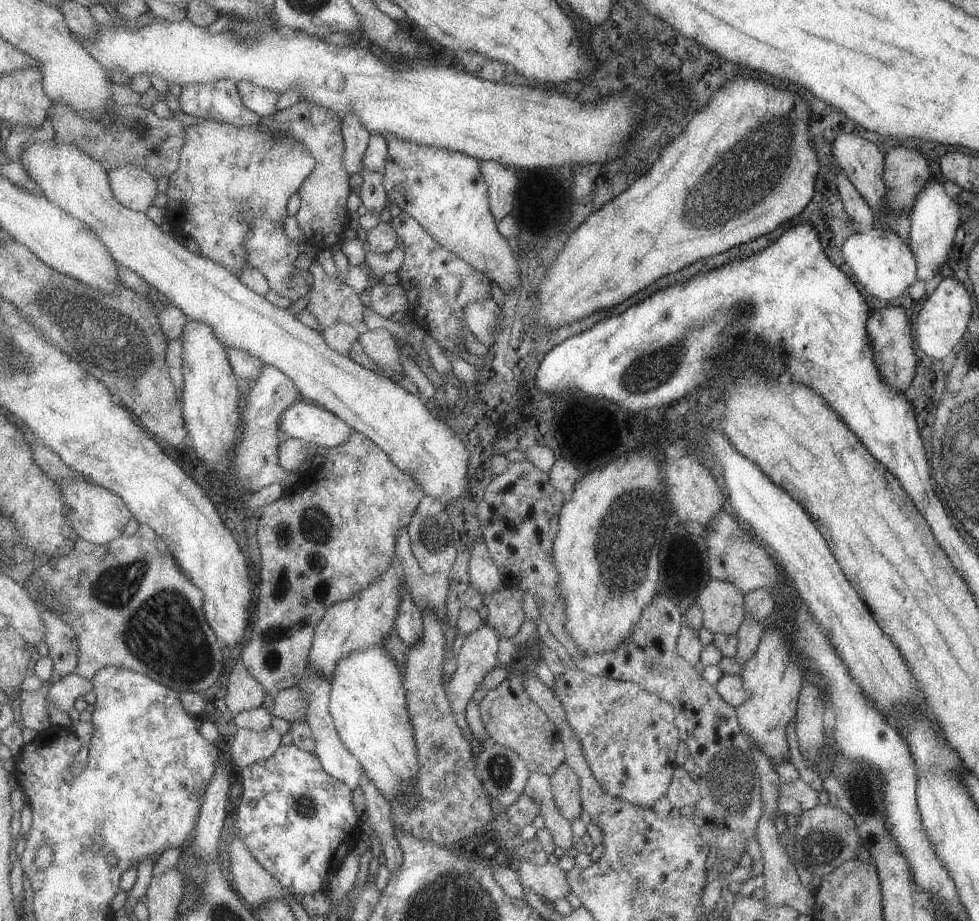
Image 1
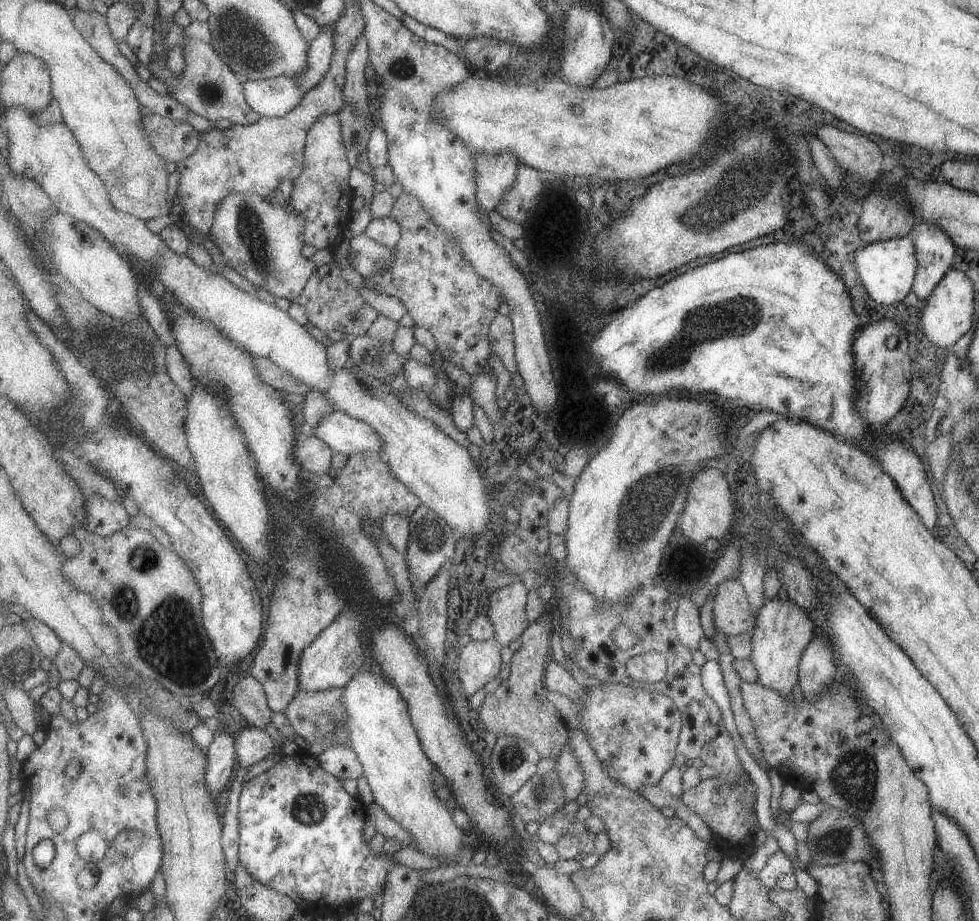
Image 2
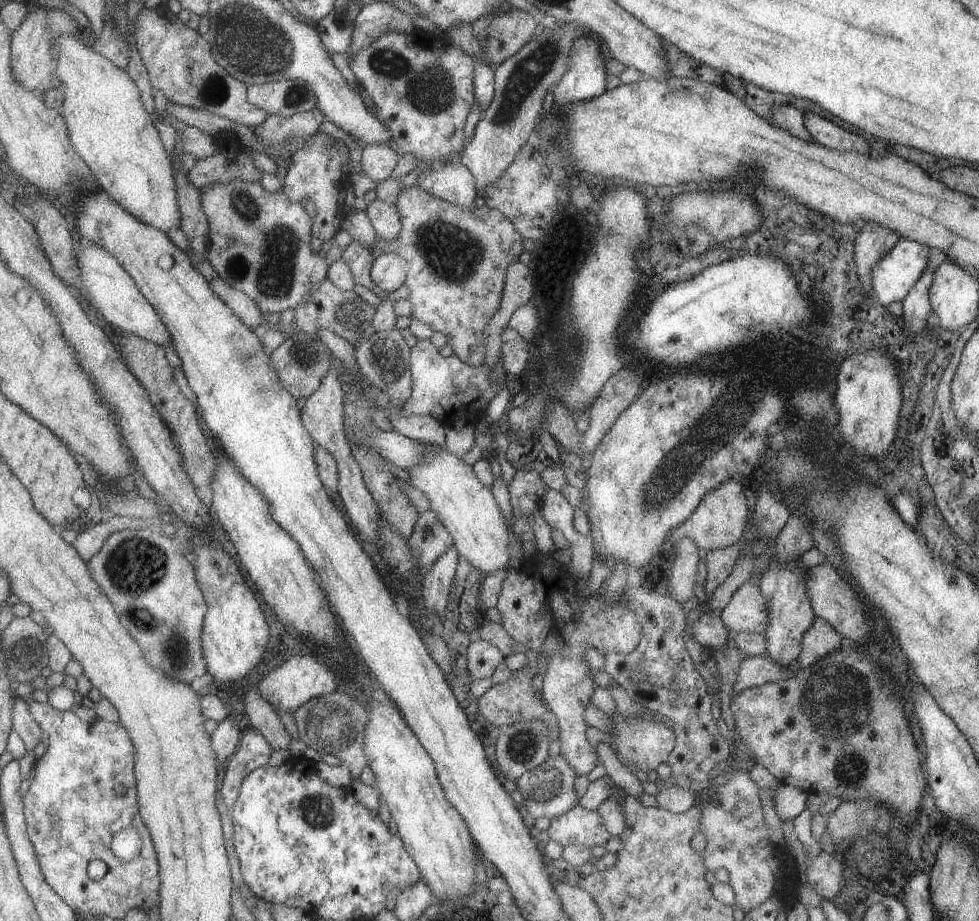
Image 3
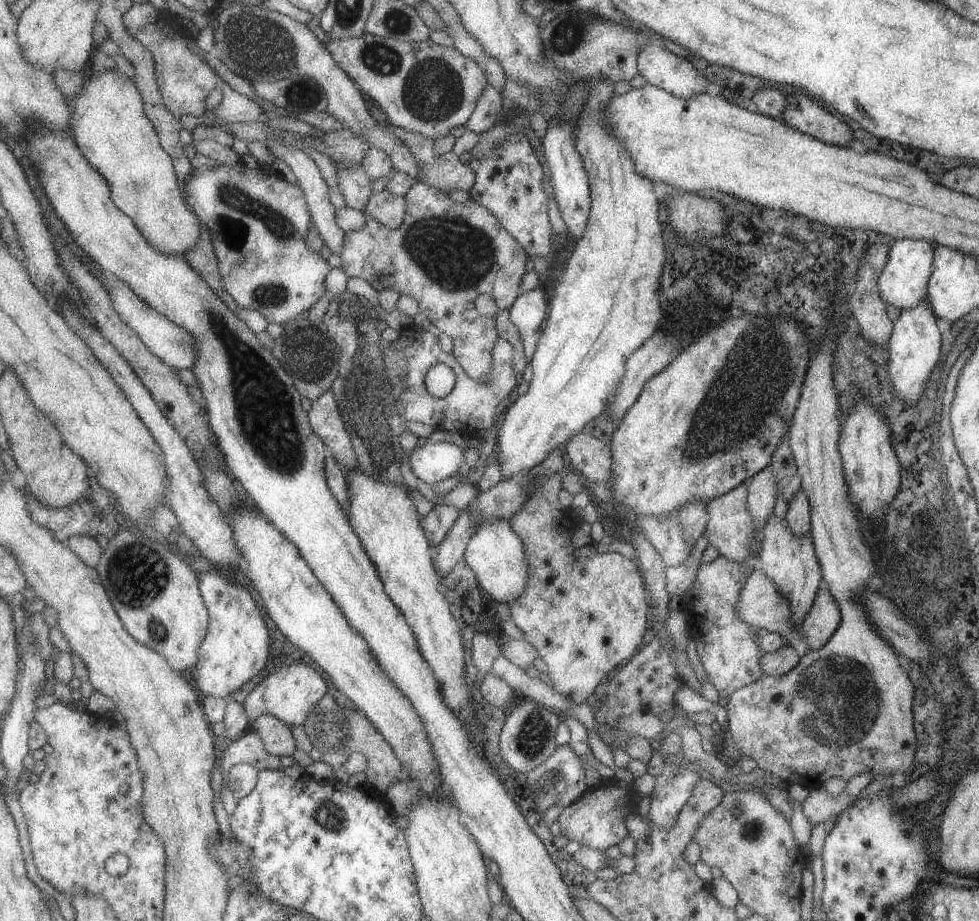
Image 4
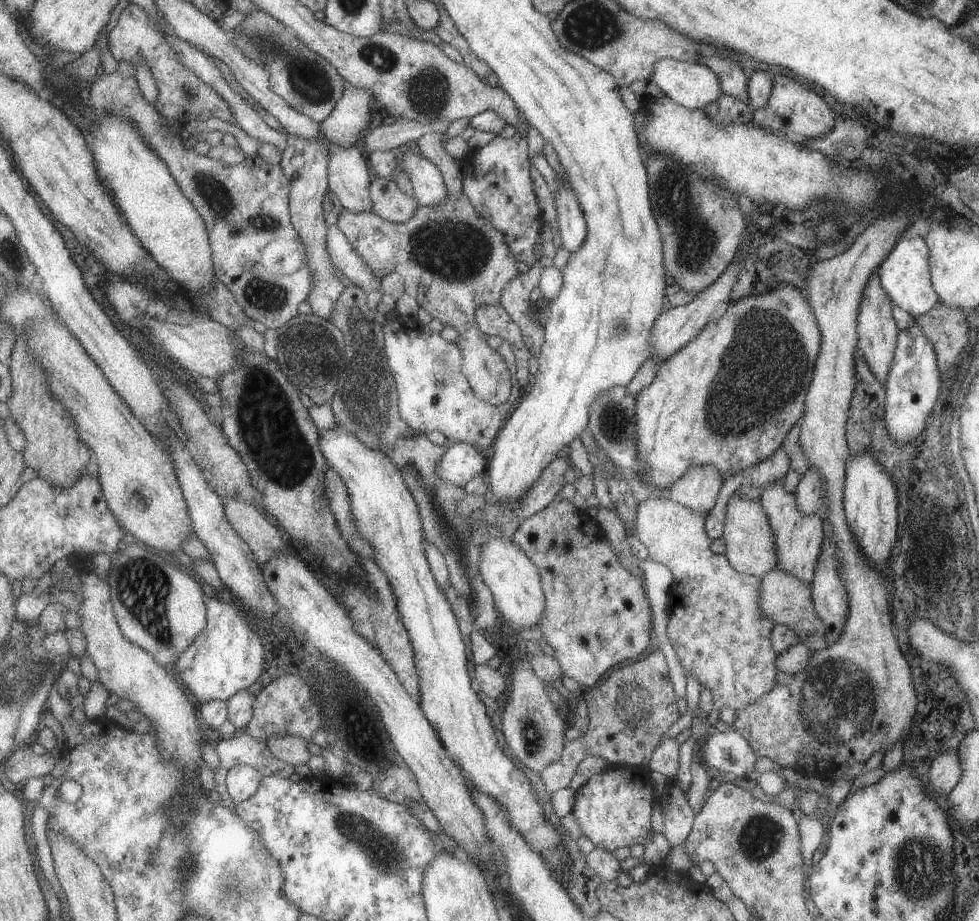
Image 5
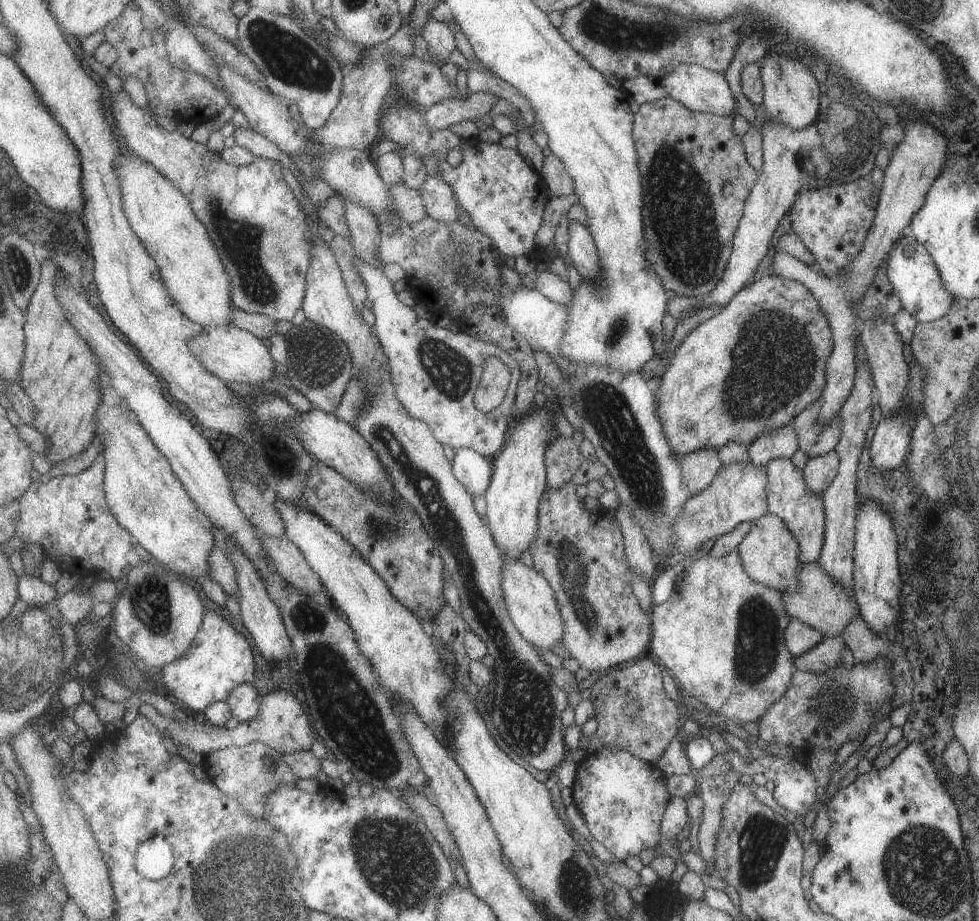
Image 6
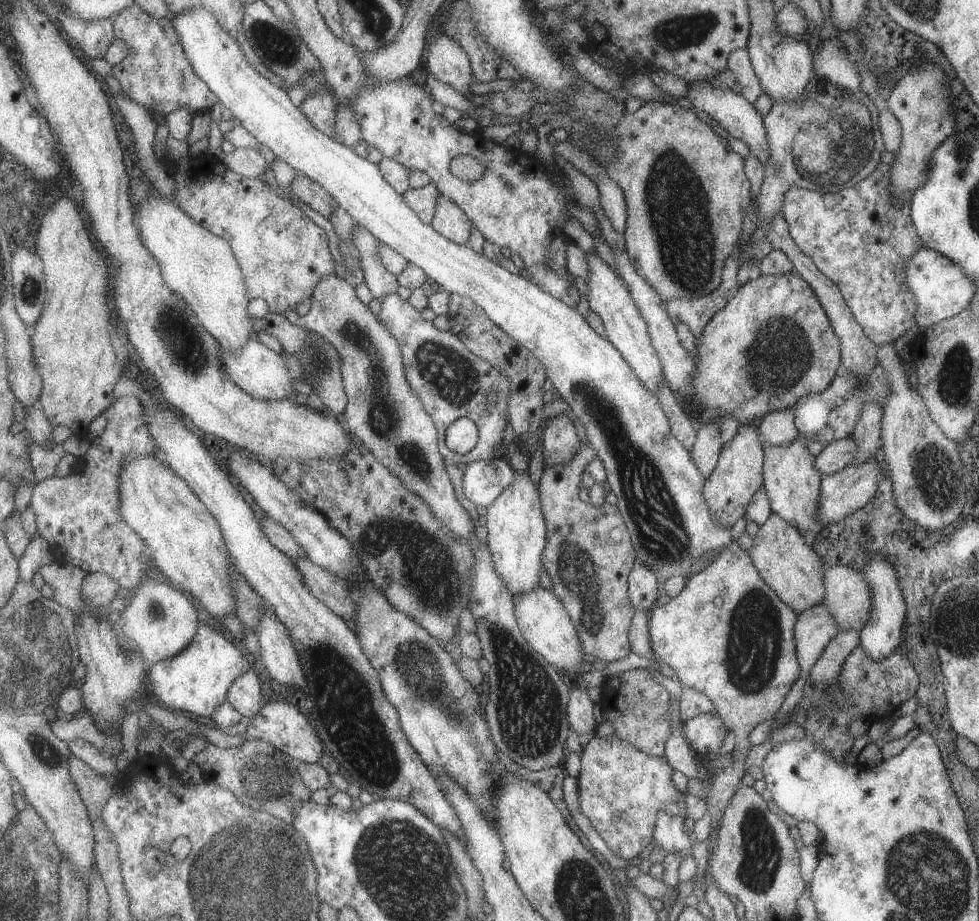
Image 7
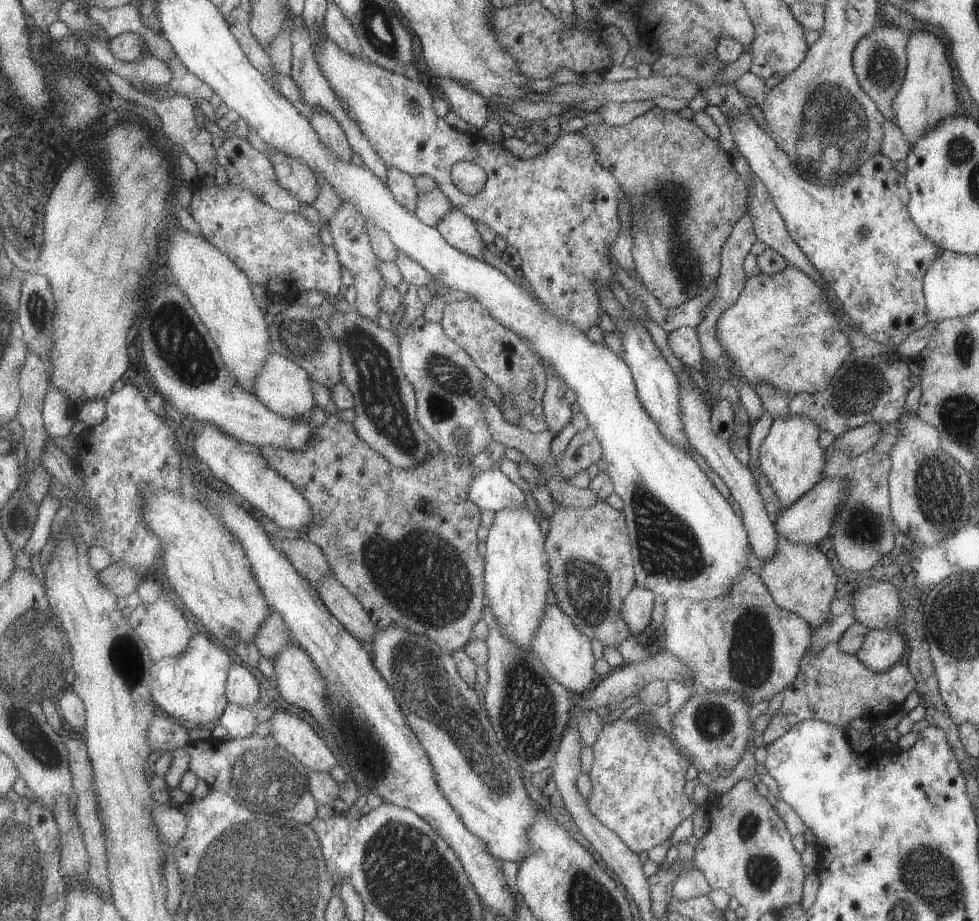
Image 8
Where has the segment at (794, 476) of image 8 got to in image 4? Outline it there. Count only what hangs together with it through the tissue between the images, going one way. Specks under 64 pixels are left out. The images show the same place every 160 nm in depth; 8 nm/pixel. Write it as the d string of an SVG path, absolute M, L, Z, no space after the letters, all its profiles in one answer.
M769 514L760 538L760 549L758 550L757 568L777 586L777 590L787 598L789 610L791 610L791 620L795 626L802 626L805 614L813 606L815 594L822 582L822 572L814 554L810 534L795 536L789 528L785 518L777 518L775 514Z

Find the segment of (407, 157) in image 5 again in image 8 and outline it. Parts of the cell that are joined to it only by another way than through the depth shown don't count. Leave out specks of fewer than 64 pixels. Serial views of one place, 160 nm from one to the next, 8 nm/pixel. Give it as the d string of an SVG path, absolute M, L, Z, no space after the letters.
M454 207L436 224L439 234L445 238L449 246L465 252L477 260L482 260L481 252L485 244L475 229L475 224L463 212Z

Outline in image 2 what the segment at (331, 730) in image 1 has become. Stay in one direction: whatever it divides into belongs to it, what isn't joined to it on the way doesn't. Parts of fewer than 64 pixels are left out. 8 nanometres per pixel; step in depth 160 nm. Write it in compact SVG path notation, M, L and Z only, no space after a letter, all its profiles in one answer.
M342 744L323 750L315 756L320 767L331 776L341 779L353 779L362 776L362 766L353 749Z

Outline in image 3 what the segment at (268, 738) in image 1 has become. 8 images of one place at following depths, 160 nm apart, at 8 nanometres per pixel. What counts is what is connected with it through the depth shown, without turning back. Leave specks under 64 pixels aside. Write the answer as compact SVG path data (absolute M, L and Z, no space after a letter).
M249 728L242 733L237 748L229 758L219 792L224 804L230 809L237 795L240 793L240 784L246 774L257 767L267 765L272 748L257 731Z

